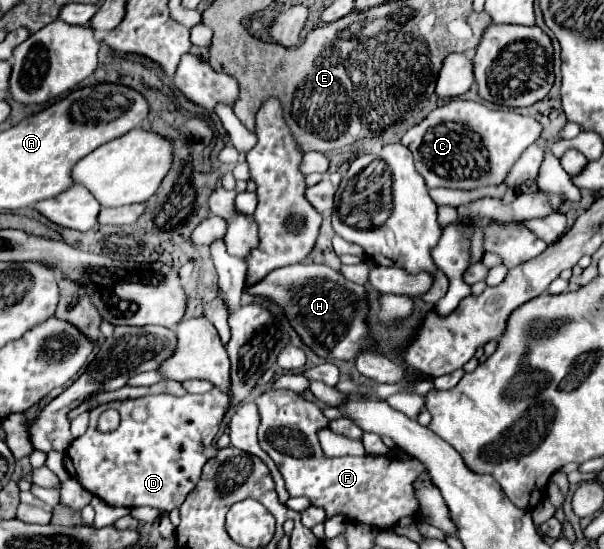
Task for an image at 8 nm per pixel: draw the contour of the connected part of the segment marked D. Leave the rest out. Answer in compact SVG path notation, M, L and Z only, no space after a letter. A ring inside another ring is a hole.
M213 388L205 394L185 394L183 398L169 396L169 394L157 394L157 396L145 396L137 400L115 400L103 406L97 406L91 410L91 422L83 436L71 442L67 450L67 470L73 480L77 480L85 490L89 490L93 496L99 496L111 506L151 506L161 510L175 510L183 504L185 496L195 488L201 468L207 462L203 450L213 444L223 416L229 410L229 398ZM107 408L115 408L121 414L121 424L113 432L101 432L97 430L97 418Z

